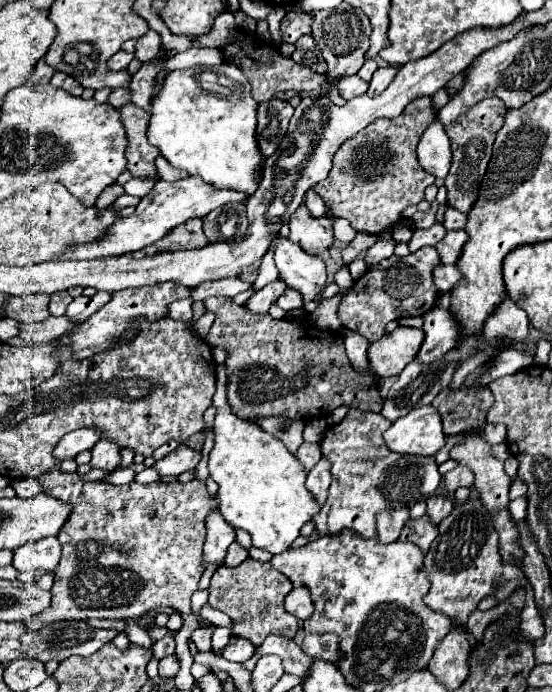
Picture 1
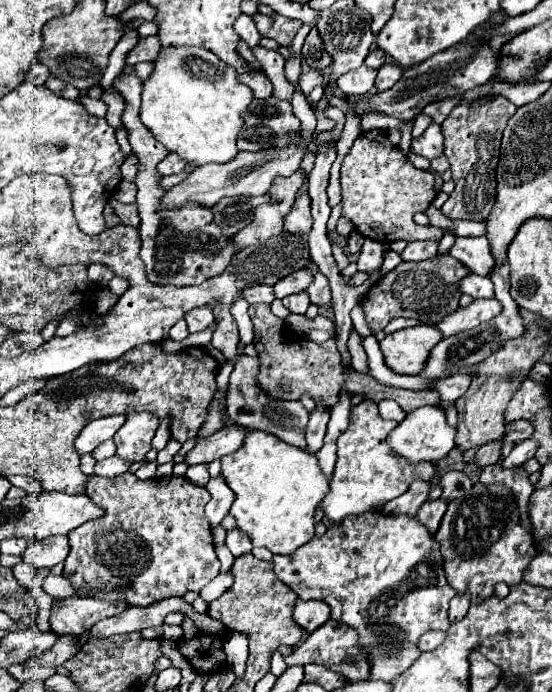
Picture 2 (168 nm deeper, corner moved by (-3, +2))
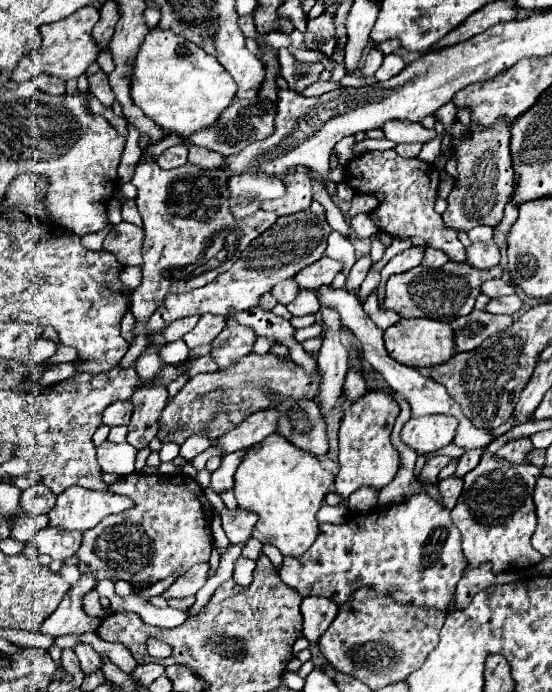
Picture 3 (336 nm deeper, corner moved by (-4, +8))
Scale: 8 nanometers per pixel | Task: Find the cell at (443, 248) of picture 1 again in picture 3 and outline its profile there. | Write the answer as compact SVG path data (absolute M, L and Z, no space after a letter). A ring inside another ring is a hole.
M494 240L472 244L466 252L468 252L468 264L478 270L488 270L500 262L500 250Z

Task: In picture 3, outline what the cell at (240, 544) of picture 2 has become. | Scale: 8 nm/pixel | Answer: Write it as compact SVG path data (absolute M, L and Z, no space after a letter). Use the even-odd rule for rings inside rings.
M206 488L204 492L206 492L206 498L212 504L214 512L220 514L222 528L224 528L230 544L244 544L250 538L250 534L252 534L252 530L254 530L254 526L258 522L256 512L248 512L248 510L242 510L242 508L228 510L224 506L222 498L212 488Z

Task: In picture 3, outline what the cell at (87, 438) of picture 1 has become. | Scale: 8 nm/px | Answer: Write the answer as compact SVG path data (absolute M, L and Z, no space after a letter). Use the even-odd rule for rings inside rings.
M118 400L116 404L112 404L108 410L104 410L104 416L102 416L102 424L106 426L128 426L130 422L130 416L132 416L132 402L130 400Z

